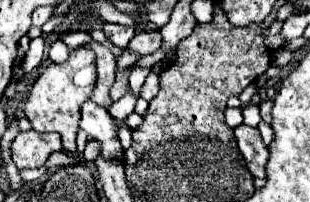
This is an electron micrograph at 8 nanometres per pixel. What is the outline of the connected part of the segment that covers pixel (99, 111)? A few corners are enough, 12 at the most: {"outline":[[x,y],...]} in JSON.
{"outline":[[93,101],[81,107],[81,129],[101,143],[105,159],[125,161],[117,125]]}

